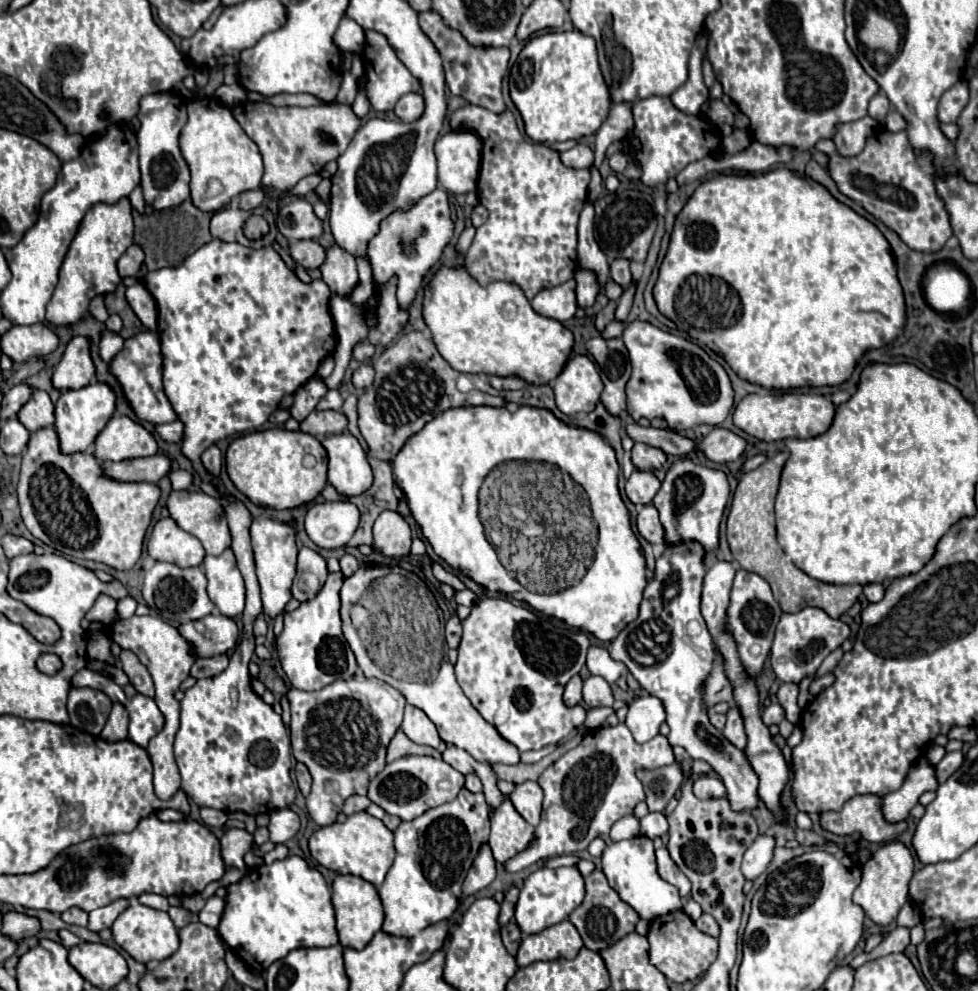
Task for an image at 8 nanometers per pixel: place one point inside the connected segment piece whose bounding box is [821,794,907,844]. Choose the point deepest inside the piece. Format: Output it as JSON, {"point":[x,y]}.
{"point":[861,814]}

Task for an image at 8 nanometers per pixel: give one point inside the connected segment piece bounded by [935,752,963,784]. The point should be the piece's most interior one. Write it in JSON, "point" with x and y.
{"point":[952,761]}

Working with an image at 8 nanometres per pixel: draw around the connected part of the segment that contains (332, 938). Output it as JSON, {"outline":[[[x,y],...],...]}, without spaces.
{"outline":[[[299,856],[263,864],[251,870],[241,882],[231,884],[217,930],[229,948],[259,974],[295,948],[327,948],[339,942],[331,890],[321,872],[309,868]]]}

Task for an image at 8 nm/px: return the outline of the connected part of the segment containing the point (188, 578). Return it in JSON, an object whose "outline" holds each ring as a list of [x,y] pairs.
{"outline":[[[155,562],[149,570],[145,570],[143,598],[155,616],[159,616],[161,620],[175,628],[181,626],[183,622],[199,620],[215,610],[215,604],[207,596],[207,578],[201,566],[181,568],[169,562]]]}

